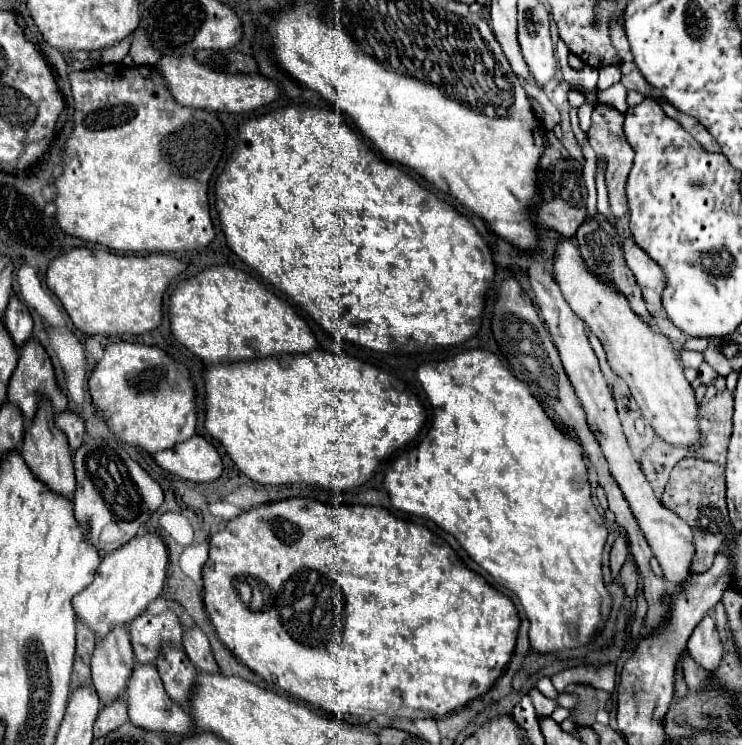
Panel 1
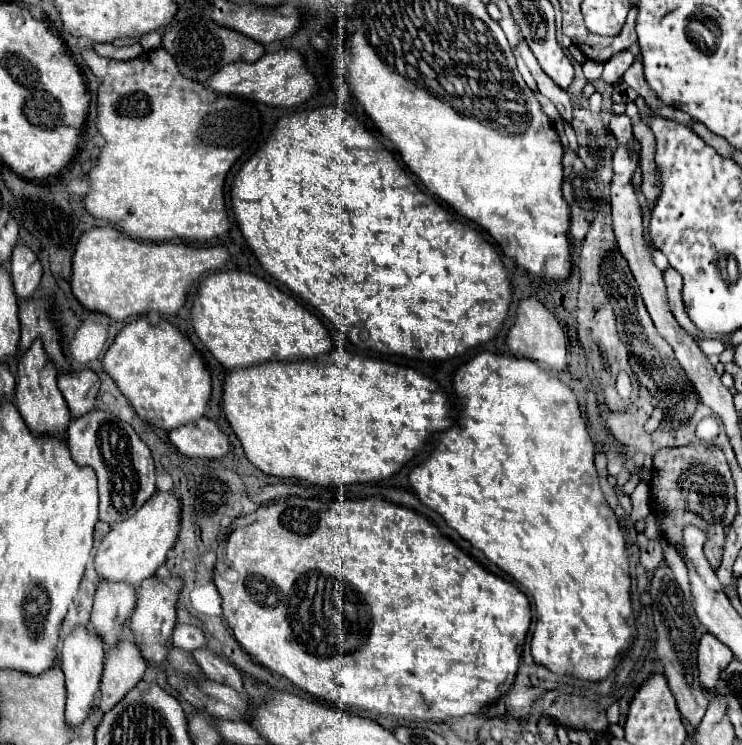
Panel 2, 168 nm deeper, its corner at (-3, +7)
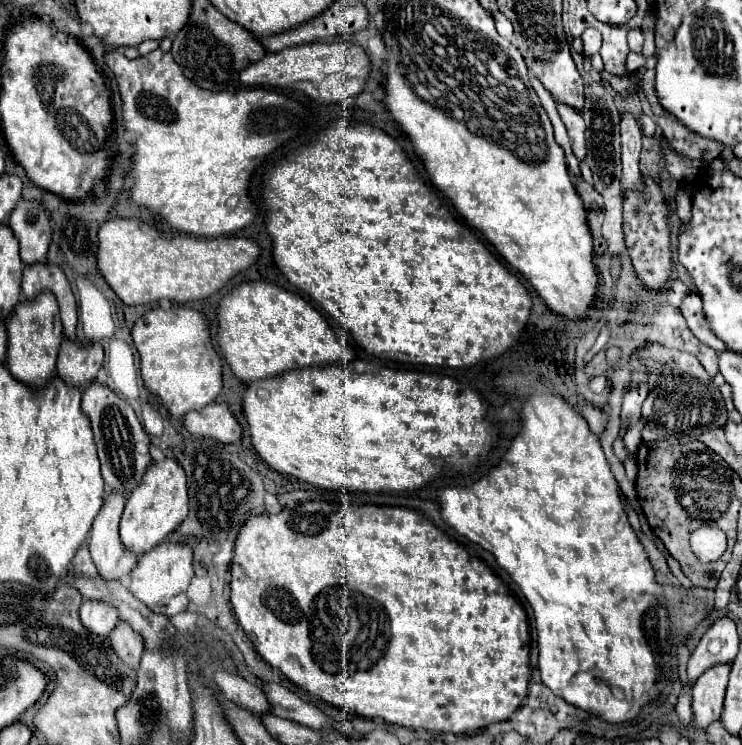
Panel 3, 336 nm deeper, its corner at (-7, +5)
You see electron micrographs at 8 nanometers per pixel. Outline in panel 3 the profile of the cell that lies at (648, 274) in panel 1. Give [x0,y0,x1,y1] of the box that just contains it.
[680,291,726,351]

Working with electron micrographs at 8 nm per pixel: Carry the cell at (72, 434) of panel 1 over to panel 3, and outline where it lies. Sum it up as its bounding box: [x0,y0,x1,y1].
[58,341,104,391]

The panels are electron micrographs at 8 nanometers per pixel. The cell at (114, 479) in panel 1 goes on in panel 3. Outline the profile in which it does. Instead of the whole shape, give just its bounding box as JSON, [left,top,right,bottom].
[82,383,152,499]

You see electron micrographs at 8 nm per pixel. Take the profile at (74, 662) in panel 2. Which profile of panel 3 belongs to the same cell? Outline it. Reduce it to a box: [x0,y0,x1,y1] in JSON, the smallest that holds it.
[80,601,118,639]

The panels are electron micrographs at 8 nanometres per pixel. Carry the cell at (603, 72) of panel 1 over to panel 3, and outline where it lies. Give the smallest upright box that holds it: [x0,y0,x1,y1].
[626,53,654,71]

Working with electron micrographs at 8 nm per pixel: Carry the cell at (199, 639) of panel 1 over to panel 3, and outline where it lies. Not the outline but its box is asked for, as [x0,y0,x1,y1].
[214,669,268,715]

